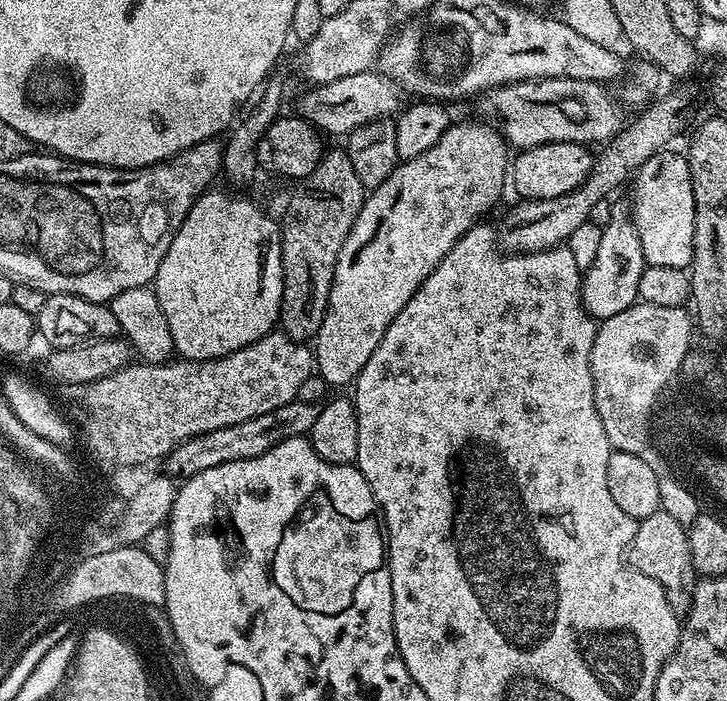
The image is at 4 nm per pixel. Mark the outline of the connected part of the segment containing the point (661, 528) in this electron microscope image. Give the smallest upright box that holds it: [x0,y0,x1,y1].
[630,511,698,614]

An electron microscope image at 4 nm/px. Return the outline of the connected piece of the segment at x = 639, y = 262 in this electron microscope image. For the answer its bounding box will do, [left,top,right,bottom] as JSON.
[580,216,647,321]

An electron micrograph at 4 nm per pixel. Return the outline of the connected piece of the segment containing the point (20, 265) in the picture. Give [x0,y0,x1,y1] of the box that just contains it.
[6,138,224,304]

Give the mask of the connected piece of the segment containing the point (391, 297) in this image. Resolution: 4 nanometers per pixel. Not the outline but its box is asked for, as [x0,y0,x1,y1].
[314,120,510,386]

